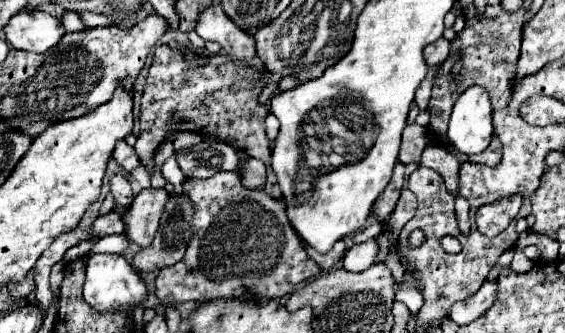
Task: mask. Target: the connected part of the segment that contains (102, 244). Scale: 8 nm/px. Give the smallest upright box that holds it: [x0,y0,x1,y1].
[89,235,129,255]

